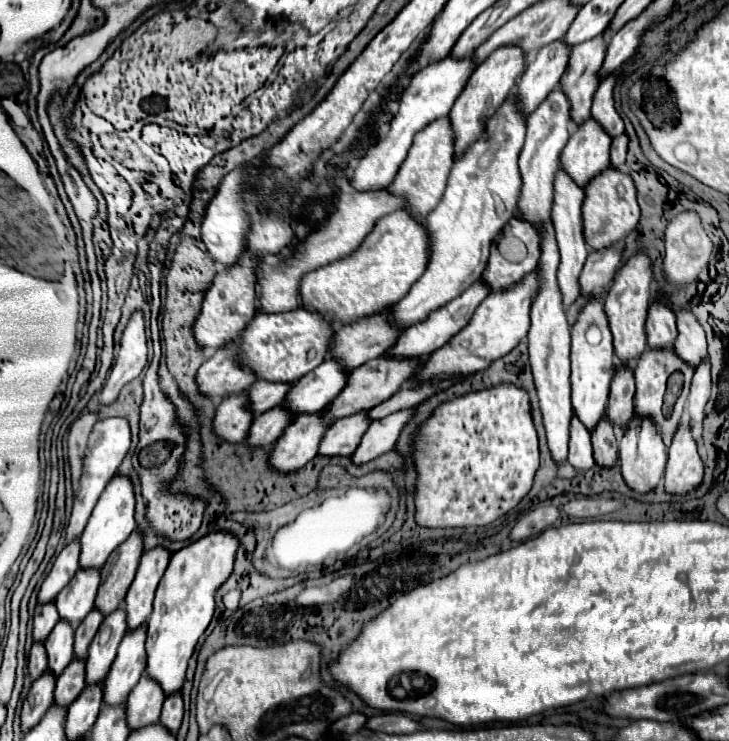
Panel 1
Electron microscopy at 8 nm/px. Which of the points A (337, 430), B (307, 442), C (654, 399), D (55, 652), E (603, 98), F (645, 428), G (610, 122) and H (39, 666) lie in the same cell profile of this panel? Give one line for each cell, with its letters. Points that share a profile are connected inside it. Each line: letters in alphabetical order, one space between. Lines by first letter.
A
B
C
D
E G
F
H

